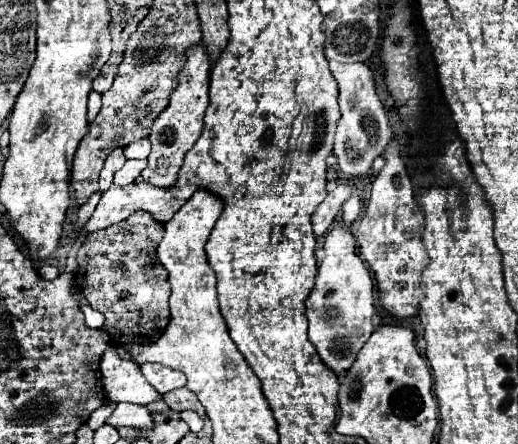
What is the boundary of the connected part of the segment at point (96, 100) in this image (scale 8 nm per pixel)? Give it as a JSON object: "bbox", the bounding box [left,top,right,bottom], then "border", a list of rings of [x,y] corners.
{"bbox":[87,91,101,121],"border":[[[91,91],[91,93],[89,93],[89,111],[87,111],[87,119],[93,121],[95,115],[99,113],[99,109],[101,109],[101,95],[99,95],[97,91]]]}

